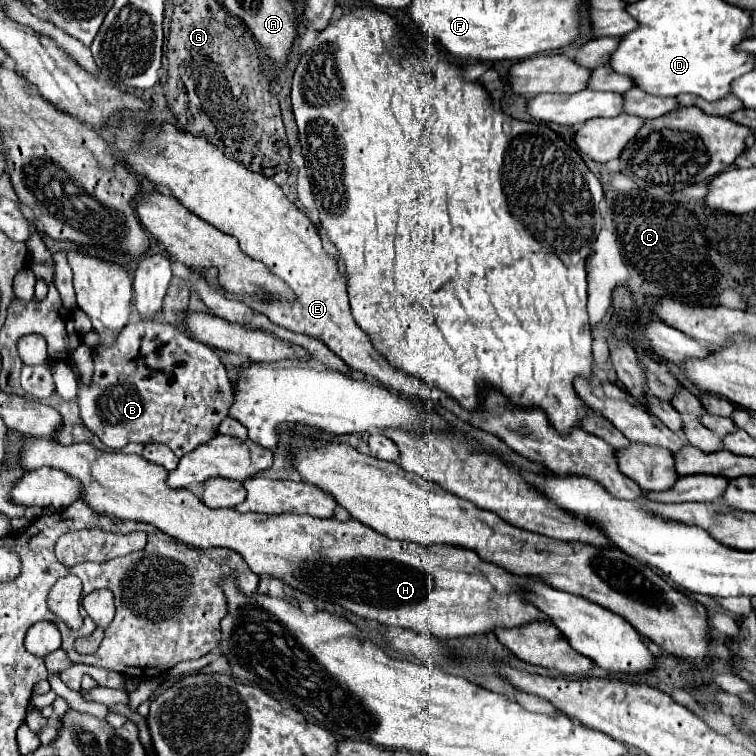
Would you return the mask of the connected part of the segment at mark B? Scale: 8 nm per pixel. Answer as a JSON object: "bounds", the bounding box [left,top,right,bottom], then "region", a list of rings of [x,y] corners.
{"bounds":[77,320,233,458],"region":[[[131,320],[125,330],[117,334],[113,344],[97,346],[97,352],[93,352],[93,364],[93,378],[79,388],[77,402],[83,424],[109,448],[119,450],[129,442],[163,442],[181,458],[199,444],[211,440],[217,434],[221,420],[227,418],[233,390],[225,366],[209,346],[191,340],[173,324],[159,320]]]}

